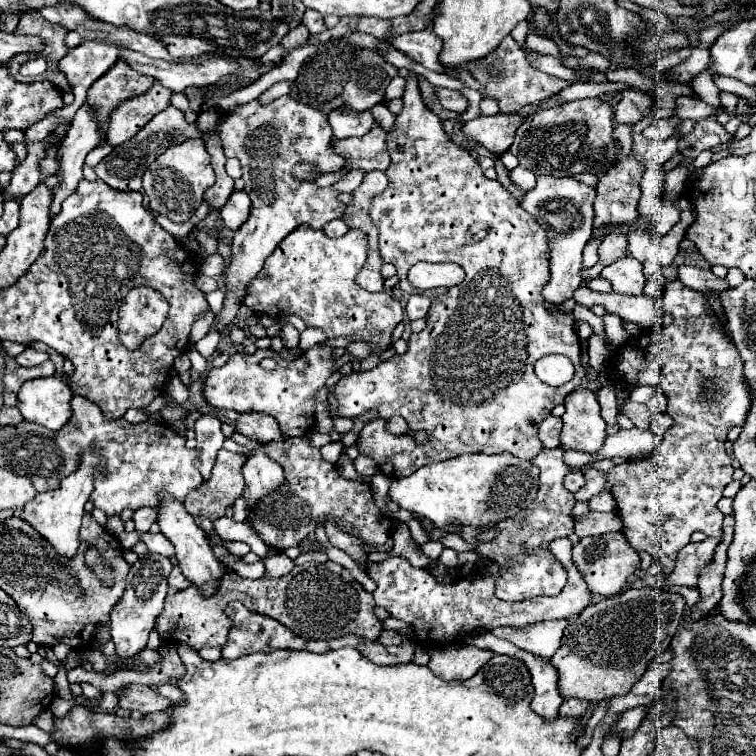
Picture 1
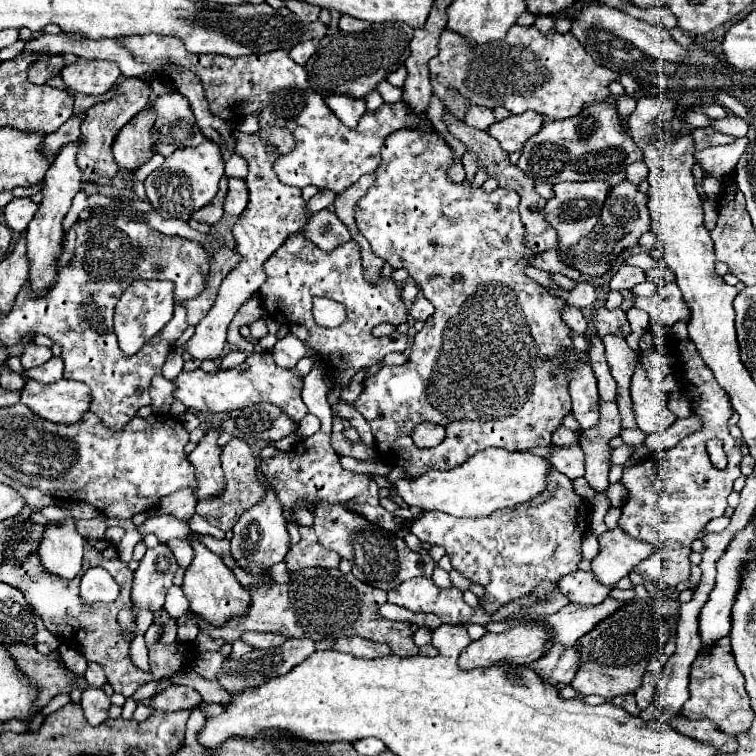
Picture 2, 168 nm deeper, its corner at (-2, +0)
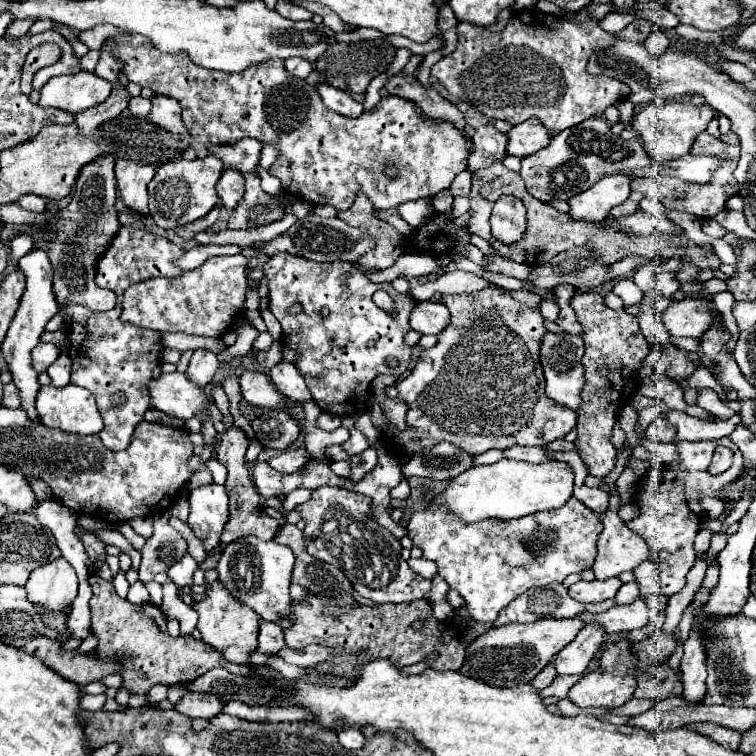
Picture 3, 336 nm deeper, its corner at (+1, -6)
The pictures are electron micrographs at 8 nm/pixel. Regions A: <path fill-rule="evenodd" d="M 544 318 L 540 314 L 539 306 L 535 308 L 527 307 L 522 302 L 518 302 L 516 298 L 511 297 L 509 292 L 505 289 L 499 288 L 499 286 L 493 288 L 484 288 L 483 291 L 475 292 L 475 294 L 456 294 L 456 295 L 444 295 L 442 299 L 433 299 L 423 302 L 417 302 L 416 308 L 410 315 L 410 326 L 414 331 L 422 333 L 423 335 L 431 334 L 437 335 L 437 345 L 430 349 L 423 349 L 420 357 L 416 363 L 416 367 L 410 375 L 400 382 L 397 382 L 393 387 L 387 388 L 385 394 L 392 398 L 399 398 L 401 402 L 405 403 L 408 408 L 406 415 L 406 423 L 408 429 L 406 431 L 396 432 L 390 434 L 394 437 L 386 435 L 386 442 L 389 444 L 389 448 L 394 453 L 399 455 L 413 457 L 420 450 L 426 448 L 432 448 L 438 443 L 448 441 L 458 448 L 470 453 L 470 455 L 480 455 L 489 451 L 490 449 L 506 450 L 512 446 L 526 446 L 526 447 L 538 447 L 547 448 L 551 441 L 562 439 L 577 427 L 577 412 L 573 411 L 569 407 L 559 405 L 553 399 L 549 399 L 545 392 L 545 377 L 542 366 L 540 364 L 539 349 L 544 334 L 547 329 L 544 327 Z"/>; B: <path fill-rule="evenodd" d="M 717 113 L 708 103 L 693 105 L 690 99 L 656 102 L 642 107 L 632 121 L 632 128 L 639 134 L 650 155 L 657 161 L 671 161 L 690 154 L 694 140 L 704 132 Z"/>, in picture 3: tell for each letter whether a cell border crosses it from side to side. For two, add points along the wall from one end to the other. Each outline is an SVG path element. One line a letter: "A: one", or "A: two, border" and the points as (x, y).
A: two, border (442, 299), (449, 311), (450, 319), (437, 336)
B: one

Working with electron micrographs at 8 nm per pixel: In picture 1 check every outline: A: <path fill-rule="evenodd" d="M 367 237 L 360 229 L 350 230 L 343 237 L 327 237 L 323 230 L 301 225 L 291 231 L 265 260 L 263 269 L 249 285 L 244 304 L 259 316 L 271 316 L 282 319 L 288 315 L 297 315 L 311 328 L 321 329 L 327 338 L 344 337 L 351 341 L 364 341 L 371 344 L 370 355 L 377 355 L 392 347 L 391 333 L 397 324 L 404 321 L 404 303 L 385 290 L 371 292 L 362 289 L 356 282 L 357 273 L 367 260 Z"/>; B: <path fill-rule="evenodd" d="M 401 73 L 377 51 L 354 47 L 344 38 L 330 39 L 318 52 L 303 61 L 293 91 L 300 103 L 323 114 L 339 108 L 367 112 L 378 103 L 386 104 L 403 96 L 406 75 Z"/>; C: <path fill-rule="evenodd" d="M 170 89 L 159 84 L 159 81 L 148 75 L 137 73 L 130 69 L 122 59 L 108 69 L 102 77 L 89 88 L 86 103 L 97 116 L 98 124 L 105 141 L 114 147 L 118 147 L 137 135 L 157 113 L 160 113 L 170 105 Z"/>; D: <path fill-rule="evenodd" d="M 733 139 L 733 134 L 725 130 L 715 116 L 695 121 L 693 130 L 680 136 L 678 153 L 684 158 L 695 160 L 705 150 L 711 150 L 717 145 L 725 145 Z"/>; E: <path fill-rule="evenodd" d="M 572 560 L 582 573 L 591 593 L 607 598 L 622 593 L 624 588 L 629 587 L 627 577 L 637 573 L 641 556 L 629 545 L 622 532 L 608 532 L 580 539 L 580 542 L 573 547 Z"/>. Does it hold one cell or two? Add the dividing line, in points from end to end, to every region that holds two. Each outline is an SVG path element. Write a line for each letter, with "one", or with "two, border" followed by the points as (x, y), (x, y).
A: one
B: two, border (400, 74), (398, 73), (385, 88), (383, 94), (384, 101)
C: two, border (155, 79), (146, 91), (137, 96), (127, 98), (111, 113), (105, 136)
D: one
E: one

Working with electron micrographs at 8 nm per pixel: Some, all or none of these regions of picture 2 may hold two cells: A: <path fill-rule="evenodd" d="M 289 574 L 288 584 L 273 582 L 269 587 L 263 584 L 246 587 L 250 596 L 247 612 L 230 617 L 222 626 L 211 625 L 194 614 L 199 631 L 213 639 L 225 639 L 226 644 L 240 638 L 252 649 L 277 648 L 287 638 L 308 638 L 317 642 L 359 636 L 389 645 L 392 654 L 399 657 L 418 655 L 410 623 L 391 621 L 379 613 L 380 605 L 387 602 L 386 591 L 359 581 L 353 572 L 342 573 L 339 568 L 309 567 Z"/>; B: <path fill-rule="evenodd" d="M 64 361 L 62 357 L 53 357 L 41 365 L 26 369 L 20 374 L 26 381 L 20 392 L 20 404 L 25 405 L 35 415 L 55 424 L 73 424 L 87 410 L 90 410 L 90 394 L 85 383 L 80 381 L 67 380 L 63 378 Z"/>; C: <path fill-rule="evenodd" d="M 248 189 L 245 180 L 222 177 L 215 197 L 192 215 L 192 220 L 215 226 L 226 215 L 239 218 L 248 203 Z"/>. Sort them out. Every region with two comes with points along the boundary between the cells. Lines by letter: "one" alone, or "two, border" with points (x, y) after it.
A: two, border (288, 637), (280, 632), (246, 631), (240, 638)
B: two, border (62, 378), (48, 383), (35, 379), (29, 379), (26, 382)
C: two, border (228, 178), (227, 191), (222, 206), (225, 214)

